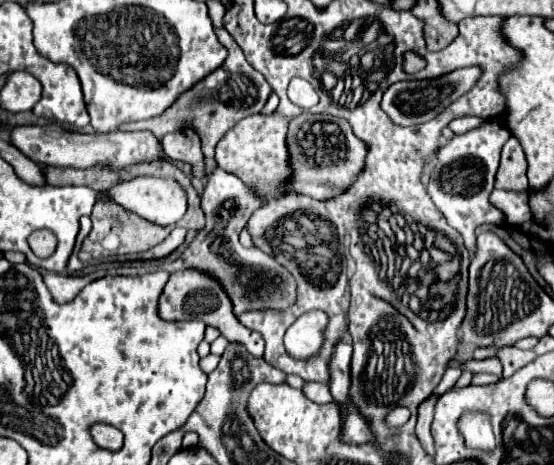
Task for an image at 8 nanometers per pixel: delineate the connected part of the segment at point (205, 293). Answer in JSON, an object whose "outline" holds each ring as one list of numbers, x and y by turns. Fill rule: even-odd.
{"outline":[[196,270,174,272,170,276,170,280,166,282,164,292,160,296,160,302,158,302,158,314,160,314,160,318,170,320,170,322,194,320,194,318,198,318,204,312,202,308,208,308,208,324,216,326,222,332,222,336,226,336,232,342,246,344,246,348,248,348,248,352,252,356,262,358,262,354,264,354,264,338,260,334,248,330,246,326,242,326,238,322,238,318,232,314,232,304,228,302,228,296,224,294,224,290,220,290,218,282,212,282,212,278,208,278,206,274,200,274]]}

